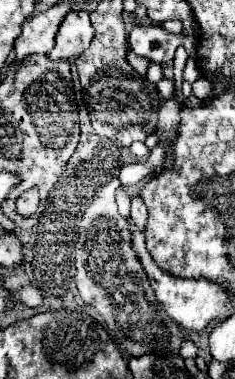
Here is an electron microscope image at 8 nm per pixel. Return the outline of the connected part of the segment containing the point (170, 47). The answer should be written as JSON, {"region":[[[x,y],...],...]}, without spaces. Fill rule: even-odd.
{"region":[[[136,25],[130,33],[130,49],[158,65],[170,63],[178,45],[184,46],[190,57],[196,56],[197,39],[194,36],[174,37],[160,25]]]}

